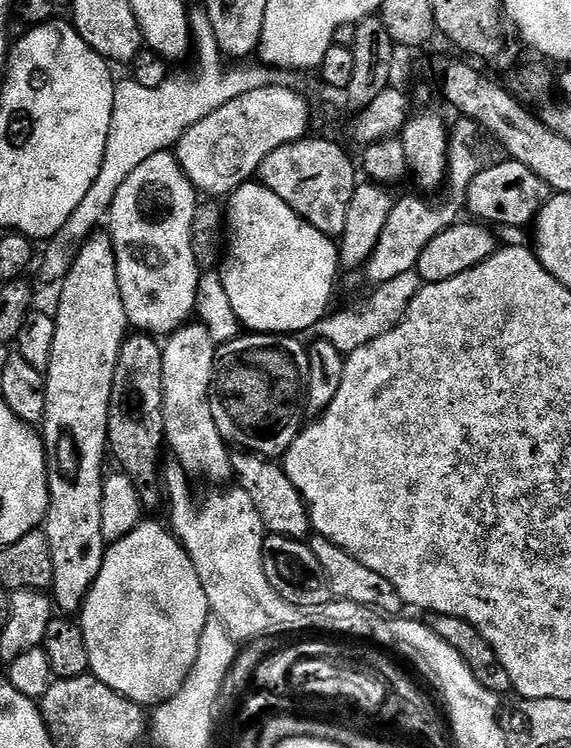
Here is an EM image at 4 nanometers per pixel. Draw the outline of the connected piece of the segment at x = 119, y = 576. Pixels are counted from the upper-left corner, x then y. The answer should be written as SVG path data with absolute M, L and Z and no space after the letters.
M145 519L121 540L111 541L104 554L102 570L78 613L78 623L90 654L91 675L141 706L164 704L182 690L198 658L202 630L210 613L206 590L198 578L198 570L194 570L194 562L190 562L175 535L165 525L164 528Z

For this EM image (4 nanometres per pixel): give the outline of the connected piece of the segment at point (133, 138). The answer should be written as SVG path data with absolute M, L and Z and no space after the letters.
M207 18L200 20L193 19L190 24L194 56L196 52L196 72L190 73L177 84L169 82L160 88L138 86L138 82L131 78L125 78L124 81L121 79L117 83L114 90L114 110L110 118L110 134L106 138L106 154L102 158L98 178L94 178L94 186L86 190L86 198L78 202L78 210L70 214L66 226L62 226L62 230L58 230L58 234L43 245L44 252L42 248L42 259L39 261L40 281L35 281L32 289L32 306L35 311L56 317L58 306L62 302L64 279L66 274L70 274L70 266L74 266L74 258L80 253L80 245L101 227L100 219L103 221L109 215L123 182L146 158L169 151L180 141L182 134L186 134L186 130L194 126L194 122L202 122L202 118L214 114L214 110L226 106L226 102L242 98L242 94L248 91L250 82L264 82L269 79L268 65L259 62L236 62L233 63L236 64L233 68L227 68L224 65L225 57L212 33L212 23Z

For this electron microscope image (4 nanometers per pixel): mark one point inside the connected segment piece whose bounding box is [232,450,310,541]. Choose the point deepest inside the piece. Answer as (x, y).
(283, 511)

